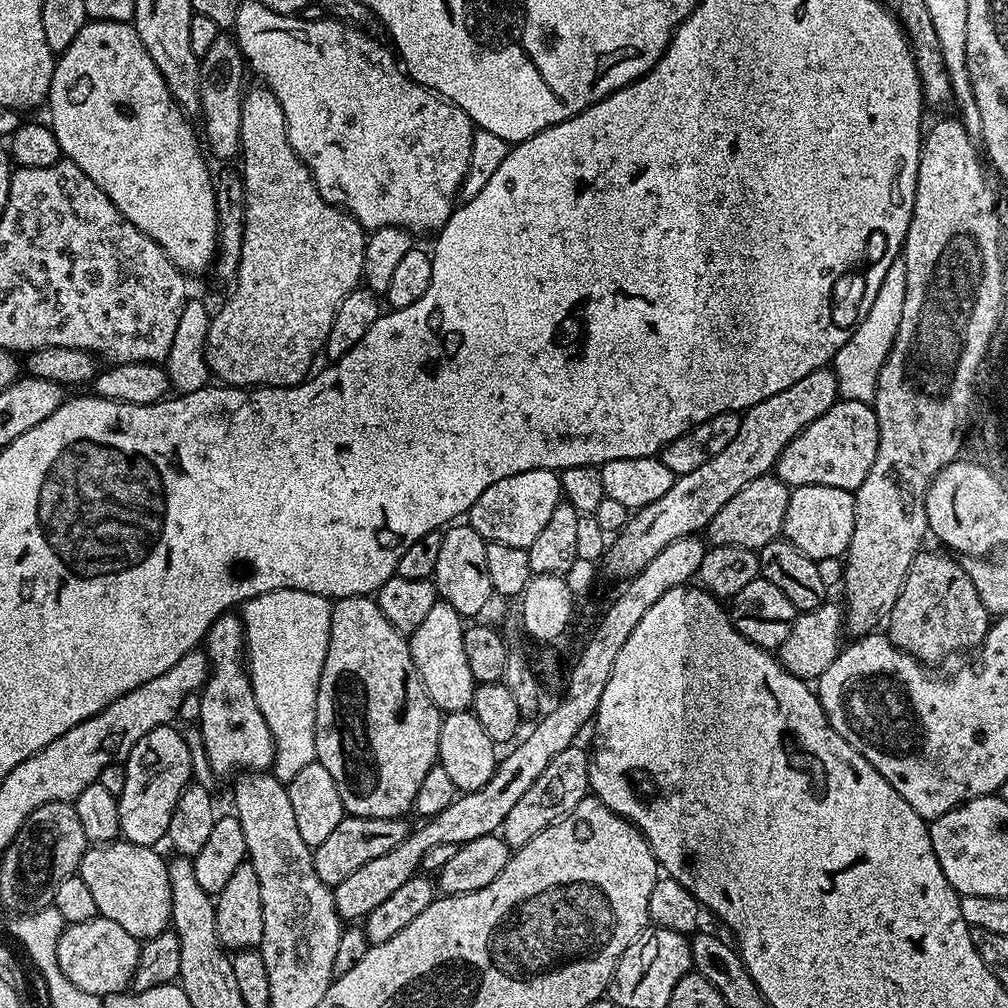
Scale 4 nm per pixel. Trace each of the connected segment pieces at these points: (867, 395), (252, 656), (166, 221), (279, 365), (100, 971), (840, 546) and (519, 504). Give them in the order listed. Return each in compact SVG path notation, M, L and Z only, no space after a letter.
M897 258L886 270L886 278L882 278L882 286L878 286L878 294L870 306L866 318L852 329L852 337L838 350L830 361L830 367L838 378L838 390L845 400L872 404L876 398L878 376L886 358L892 349L894 338L898 334L898 326L902 322L902 306L906 303L906 266L903 259Z
M293 588L258 594L242 605L248 677L258 702L258 710L262 710L262 718L266 718L266 726L270 726L272 740L276 743L276 756L272 759L270 771L278 780L292 780L298 770L303 770L316 760L316 699L330 642L332 605L333 601L327 596Z
M89 19L88 23L82 26L82 30L78 30L74 42L70 42L70 46L66 46L66 50L56 56L56 65L54 66L54 74L52 75L46 101L47 108L49 116L47 119L50 121L54 138L58 138L61 153L72 163L79 166L82 174L86 174L86 178L90 178L90 182L94 182L94 186L98 186L98 190L102 190L110 198L110 202L114 202L114 206L118 206L120 213L130 222L134 222L134 226L138 226L138 230L142 230L142 234L154 238L154 242L158 242L158 246L162 246L166 258L170 258L170 262L174 262L174 266L178 266L181 272L185 274L204 272L207 268L209 271L213 267L216 254L216 190L214 176L213 173L208 173L208 164L204 161L205 153L202 151L201 141L198 139L197 129L196 132L192 129L192 124L188 121L191 119L170 94L158 66L154 66L154 58L150 58L146 46L142 46L142 38L138 38L135 23L127 20Z
M263 86L257 88L249 87L244 93L242 102L242 138L240 139L240 151L244 168L242 175L244 177L244 193L246 194L246 222L244 223L244 233L242 234L242 254L240 255L240 265L234 277L236 289L232 292L232 301L224 304L220 309L215 309L214 315L208 321L208 333L206 334L206 362L208 371L217 381L234 388L247 388L249 390L265 388L292 388L296 384L302 384L309 379L313 371L312 359L321 355L322 349L328 335L330 326L334 322L334 314L338 314L338 306L342 306L342 298L350 294L361 283L362 280L362 258L364 257L364 242L366 239L366 230L360 223L354 219L343 208L336 208L332 204L326 203L322 194L318 194L318 186L312 181L312 174L308 171L299 158L294 154L294 150L288 141L288 131L284 125L284 115L282 106L278 98Z
M97 915L86 922L69 924L58 938L58 966L70 982L89 994L101 998L123 992L132 983L132 975L138 966L141 941L126 934L118 922Z
M802 486L788 493L783 539L792 543L802 554L814 561L843 557L854 534L854 506L856 497L852 492L838 486Z
M535 468L486 486L478 502L466 513L467 523L487 543L502 543L514 548L529 548L539 532L550 522L554 506L562 503L560 477L551 468Z

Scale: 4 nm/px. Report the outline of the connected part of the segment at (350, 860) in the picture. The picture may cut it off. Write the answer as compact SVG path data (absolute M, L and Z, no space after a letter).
M345 815L342 822L330 833L330 838L314 849L312 861L318 870L318 878L330 886L346 882L354 870L366 866L366 862L394 850L408 837L410 824L404 818L362 818L361 816Z

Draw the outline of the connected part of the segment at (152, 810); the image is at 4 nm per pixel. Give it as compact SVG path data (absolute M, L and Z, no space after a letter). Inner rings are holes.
M160 725L143 735L124 761L132 762L131 843L134 845L155 847L167 837L174 806L182 790L193 779L190 748L175 728L173 725Z

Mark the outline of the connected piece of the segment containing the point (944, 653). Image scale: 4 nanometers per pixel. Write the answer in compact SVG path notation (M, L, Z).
M940 552L916 553L898 602L894 602L894 610L886 621L888 639L925 666L940 664L947 656L967 648L979 649L990 627L990 614L982 606L982 598L978 598L978 590L970 582L963 563L955 564L951 555Z

